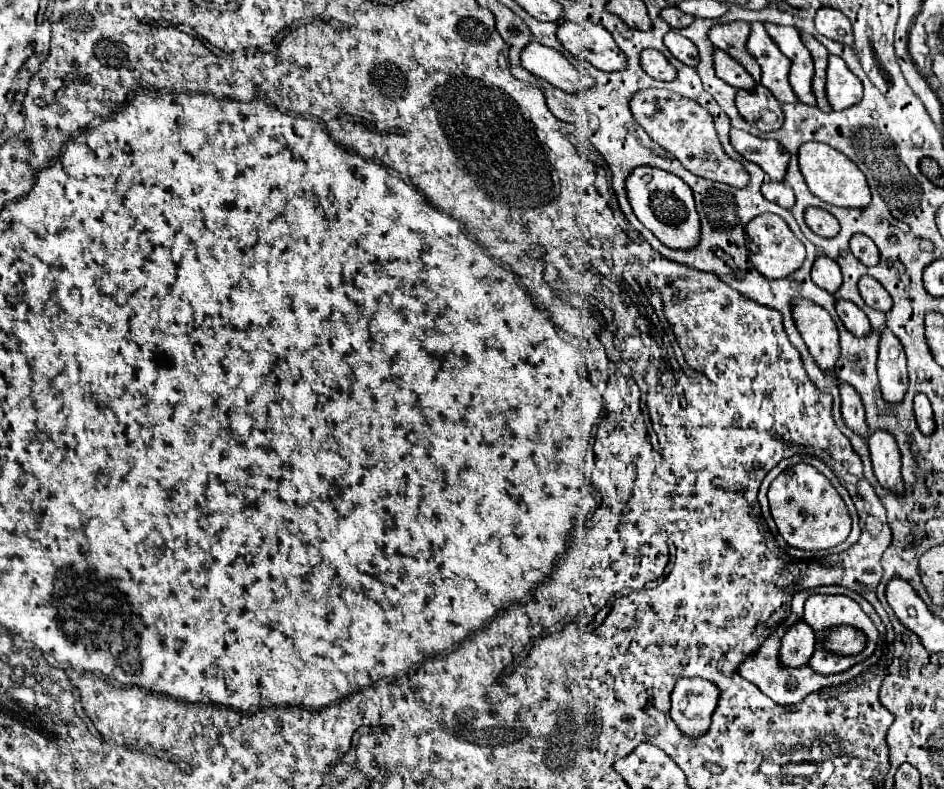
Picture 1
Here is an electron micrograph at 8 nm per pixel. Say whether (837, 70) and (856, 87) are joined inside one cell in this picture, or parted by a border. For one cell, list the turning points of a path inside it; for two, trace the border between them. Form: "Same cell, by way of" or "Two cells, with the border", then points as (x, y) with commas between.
Same cell, by way of (850, 83)

